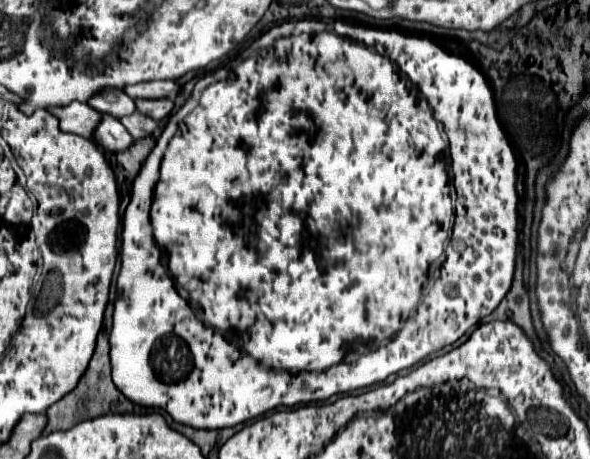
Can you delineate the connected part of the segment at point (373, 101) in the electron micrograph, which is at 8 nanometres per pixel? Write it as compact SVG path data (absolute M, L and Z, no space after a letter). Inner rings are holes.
M335 22L335 24L331 24L331 26L329 26L329 28L331 28L331 30L333 30L333 32L341 32L341 36L353 36L353 40L349 40L349 38L341 38L341 36L337 36L337 34L333 34L333 32L319 32L319 34L287 34L287 28L285 28L285 26L283 26L283 24L281 24L281 26L275 26L275 28L271 28L271 30L269 30L269 32L265 32L265 34L263 34L263 36L261 36L261 38L257 38L257 40L255 40L255 42L253 42L253 44L251 44L251 46L249 46L249 48L247 48L247 50L245 50L245 52L243 52L243 54L241 54L241 60L237 60L237 64L235 64L235 66L229 66L229 72L227 72L227 78L223 78L223 80L217 80L217 82L215 82L215 84L211 84L211 86L207 86L207 88L205 88L205 90L203 90L203 94L201 94L201 100L199 100L199 104L197 104L197 106L195 106L195 108L193 108L193 110L191 110L191 114L187 114L187 116L185 116L185 118L183 118L183 120L181 120L181 122L179 122L179 124L177 124L177 132L175 132L175 136L173 136L173 138L171 138L171 140L169 140L169 144L167 144L167 150L165 150L165 154L163 154L163 160L161 160L161 174L159 174L159 180L157 180L157 182L155 182L155 188L153 188L153 160L157 160L157 148L153 148L153 152L151 152L151 154L149 154L149 158L147 158L147 160L145 160L145 162L143 162L143 166L141 166L141 170L139 170L139 174L137 174L137 178L135 178L135 182L133 182L133 188L131 188L131 192L143 192L143 188L147 188L147 186L149 186L149 188L151 188L151 190L153 190L153 200L151 200L151 208L147 208L147 216L123 216L123 217L122 217L122 227L123 227L123 228L122 228L122 230L121 230L121 254L119 254L119 258L121 258L121 270L119 270L119 276L117 276L117 296L119 296L119 298L117 298L117 300L115 300L115 312L113 312L113 330L111 330L111 332L110 332L110 335L109 335L109 343L110 343L110 364L111 364L111 368L113 368L113 382L115 382L115 386L117 386L117 388L119 388L119 390L121 390L121 392L123 392L123 394L125 394L125 396L127 396L127 398L129 398L129 400L131 400L131 402L135 402L135 404L139 404L139 406L155 406L155 408L163 408L163 410L165 410L165 412L169 412L169 414L171 414L171 418L173 418L173 420L177 420L177 422L181 422L181 424L189 424L189 426L193 426L193 428L203 428L203 430L219 430L219 428L227 428L227 426L237 426L237 424L243 424L243 422L247 422L247 420L253 420L253 418L259 418L259 416L263 416L263 414L265 414L265 412L269 412L269 410L275 410L275 408L279 408L279 406L295 406L295 404L307 404L307 402L317 402L317 400L327 400L327 398L329 398L329 396L333 396L333 394L345 394L345 392L353 392L353 390L359 390L359 388L367 388L367 386L373 386L373 384L379 384L379 382L383 382L383 380L385 380L385 378L389 378L389 376L391 376L391 374L397 374L397 372L399 372L399 370L407 370L407 368L413 368L413 366L415 366L415 364L419 364L419 362L421 362L421 360L425 360L425 358L427 358L427 356L429 356L429 354L433 354L433 352L439 352L439 350L443 350L443 348L445 348L445 346L451 346L451 344L453 344L453 342L457 342L457 340L459 340L459 338L461 338L461 336L463 336L463 334L465 334L465 332L467 332L467 330L469 330L469 328L473 328L473 326L475 326L475 324L477 324L477 322L479 322L479 320L481 320L481 318L485 318L485 316L489 316L489 314L491 314L491 312L493 312L493 310L495 310L495 308L497 308L497 306L499 306L499 302L501 302L501 300L503 300L503 298L505 298L505 296L507 296L507 292L509 292L509 288L511 288L511 284L513 284L513 276L515 276L515 258L517 258L517 238L519 238L519 232L517 232L517 224L519 224L519 196L517 196L517 182L516 182L516 168L517 168L517 165L516 165L516 162L515 162L515 156L513 156L513 152L512 152L512 150L511 150L511 147L510 147L510 146L509 146L509 142L507 142L507 138L506 138L506 136L503 136L503 134L505 134L505 132L503 132L503 130L501 130L501 124L499 124L499 120L497 120L497 112L495 112L495 102L493 102L493 92L491 92L491 88L489 88L489 84L487 84L487 80L485 80L485 76L483 76L483 74L481 74L481 72L479 72L479 70L477 70L477 68L475 68L475 66L471 66L471 64L469 64L469 62L467 62L467 60L463 60L463 58L461 58L461 56L455 56L455 54L447 54L447 52L445 52L445 50L441 50L441 48L439 48L439 46L437 46L437 44L435 44L435 42L431 42L431 40L429 40L429 38L419 38L419 36L405 36L405 34L399 34L399 32L395 32L395 30L377 30L377 28L365 28L365 26L351 26L351 24L345 24L345 22ZM391 60L393 60L393 62L395 62L395 64L397 64L397 66L399 66L399 68L401 68L401 70L403 70L403 72L405 72L405 74L407 74L407 76L409 76L409 78L411 78L411 80L413 80L413 84L417 84L417 88L421 88L421 94L423 94L423 96L425 96L425 98L427 98L427 100L429 100L429 104L433 104L433 110L431 110L431 106L429 106L429 104L427 104L427 100L425 100L425 98L423 98L423 96L421 96L421 94L419 94L419 90L417 90L417 88L415 88L415 86L413 86L413 84L411 84L411 82L409 82L409 80L407 80L407 78L405 78L405 76L403 76L403 74L401 74L401 72L399 72L399 70L397 70L397 66L395 66L395 64L393 64L393 62L391 62ZM433 112L435 112L435 116L437 116L437 120L439 120L439 124L441 124L441 126L443 126L443 130L445 130L445 134L446 134L446 135L447 135L447 139L448 139L448 142L449 142L449 148L447 148L447 144L445 144L445 140L443 140L443 138L441 138L441 132L439 132L439 124L437 124L437 120L435 120L435 118L433 118ZM451 170L452 170L452 182L453 182L453 186L454 186L454 187L455 187L455 190L456 190L456 193L457 193L457 216L455 216L455 224L457 224L457 228L459 228L459 230L455 230L455 234L453 234L453 236L451 236L451 228L453 228L453 204L451 204ZM443 252L445 252L445 254L447 254L447 260L445 260L445 264L443 264L443 266L441 266L441 276L439 276L439 278L437 278L437 280L435 280L435 282L433 282L433 286L431 286L431 288L429 288L429 292L427 292L427 294L425 294L425 296L423 296L423 284L425 284L425 282L427 282L427 280L429 280L429 266L431 266L431 264L433 264L433 262L435 262L435 260L437 260L437 258L439 258L439 256L441 256L441 254L443 254ZM369 340L379 340L379 342L383 342L383 340L385 340L385 342L383 342L383 346L379 346L379 348L375 348L375 350L365 350L365 352L363 352L363 354L361 354L361 350L357 350L357 344L365 344L365 346L367 346L367 344L369 344Z

